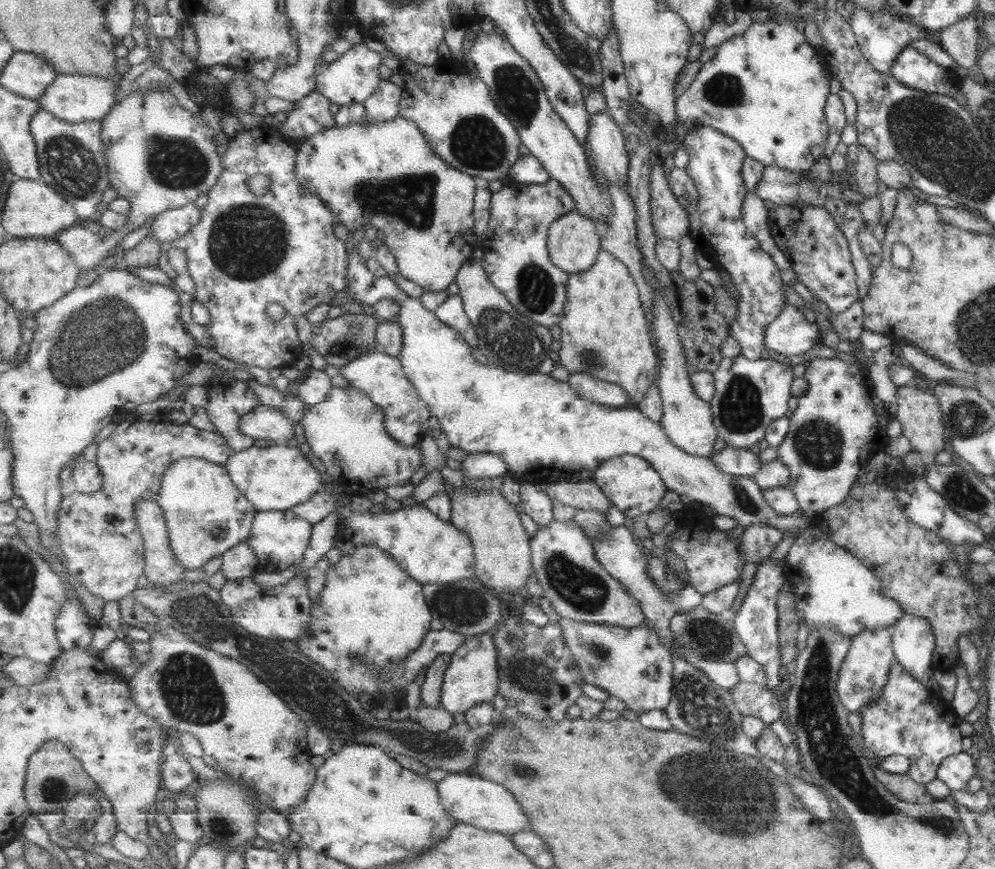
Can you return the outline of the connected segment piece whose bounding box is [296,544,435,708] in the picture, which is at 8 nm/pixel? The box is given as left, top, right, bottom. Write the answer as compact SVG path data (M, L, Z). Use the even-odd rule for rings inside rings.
M364 544L356 546L354 551L343 553L338 563L330 565L325 587L310 608L311 633L309 636L300 637L296 644L302 650L302 655L322 664L327 673L332 672L332 676L354 696L359 698L364 694L370 694L375 697L377 706L401 707L406 706L406 687L394 687L392 694L395 702L389 702L385 696L386 690L382 690L382 684L388 680L392 670L404 664L406 659L410 659L411 655L425 644L426 636L433 631L434 619L433 610L425 598L425 585L411 578L410 572L392 554L388 554L380 546ZM348 658L362 662L362 666L348 666Z

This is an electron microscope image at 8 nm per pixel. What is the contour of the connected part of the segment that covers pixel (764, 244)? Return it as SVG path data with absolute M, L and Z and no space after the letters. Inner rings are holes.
M748 191L743 210L745 226L759 241L762 250L766 251L770 255L770 258L774 259L774 263L778 265L783 287L793 287L796 273L791 268L791 262L784 255L784 251L779 249L776 242L774 242L770 232L770 225L768 225L770 215L768 215L768 208L764 205L764 201L755 191Z

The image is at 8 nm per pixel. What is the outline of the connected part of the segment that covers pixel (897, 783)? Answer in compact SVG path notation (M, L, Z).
M875 765L874 776L876 780L884 785L896 798L904 802L913 802L918 804L930 804L934 798L927 793L925 785L918 784L907 773L890 774L890 772L880 769Z

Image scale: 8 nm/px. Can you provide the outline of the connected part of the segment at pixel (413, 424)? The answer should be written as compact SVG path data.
M384 350L366 352L358 360L344 366L341 373L348 379L352 387L366 391L374 402L380 404L386 413L388 431L400 443L410 446L418 445L426 432L432 429L430 420L432 420L432 416L435 416L432 407L420 396L414 382L408 378L400 357L392 356Z

